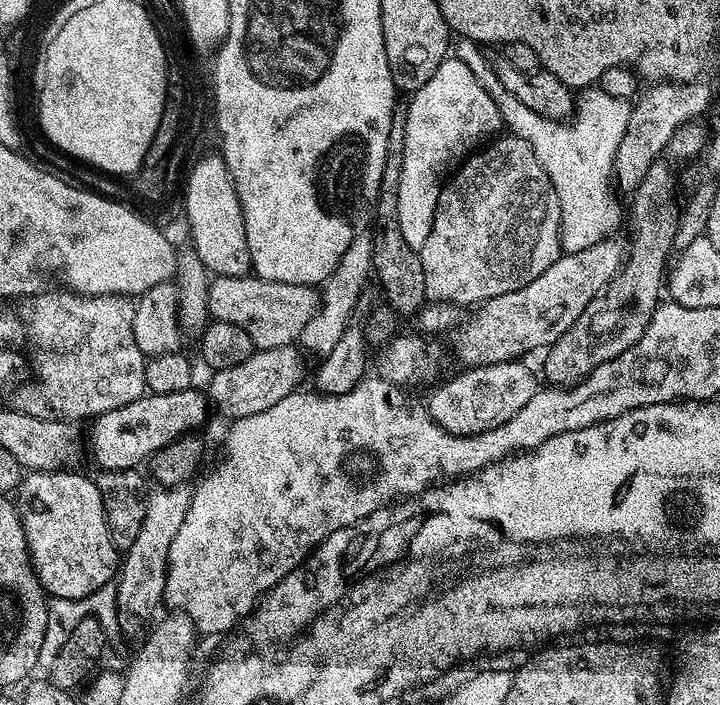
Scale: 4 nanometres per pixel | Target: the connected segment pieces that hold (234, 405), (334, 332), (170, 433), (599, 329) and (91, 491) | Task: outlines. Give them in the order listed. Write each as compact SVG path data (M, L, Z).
M299 347L262 348L253 351L246 362L238 362L238 366L217 368L211 373L212 381L206 387L206 396L211 407L229 421L241 420L250 414L262 414L262 410L270 410L274 402L282 402L290 393L301 387L300 375L304 372L304 364L300 361L302 352Z
M353 235L350 246L346 246L346 254L342 254L338 266L334 266L334 270L324 279L319 289L320 306L316 309L314 318L310 318L310 322L306 322L302 330L298 344L305 353L313 352L316 358L323 358L330 354L330 350L334 350L334 346L338 346L338 338L342 338L348 325L353 323L355 316L352 315L356 312L356 303L360 300L364 283L372 275L371 235Z
M191 387L178 394L145 394L126 406L118 406L118 410L110 410L95 417L90 424L92 437L89 440L87 437L86 444L92 447L92 460L97 464L97 469L113 472L136 468L179 436L195 433L196 427L210 413L205 393L196 391L195 387Z
M663 162L651 164L642 182L632 196L632 244L627 245L626 259L619 274L578 314L578 322L548 345L544 360L544 376L549 385L571 386L586 379L602 362L618 358L622 350L630 350L650 326L656 305L662 300L668 254L673 253L672 243L678 217L675 208L676 176Z
M61 470L59 472L29 471L14 493L14 503L20 512L20 521L22 522L22 530L25 531L26 546L28 547L29 558L32 561L32 569L36 572L44 591L49 597L82 600L87 598L88 595L94 594L103 584L114 580L118 572L118 549L112 545L110 530L106 526L106 514L102 510L102 494L98 494L98 486L91 475L89 477L83 476L80 470Z

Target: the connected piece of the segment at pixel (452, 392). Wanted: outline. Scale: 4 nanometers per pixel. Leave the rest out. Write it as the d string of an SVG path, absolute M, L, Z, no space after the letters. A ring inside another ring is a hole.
M519 359L468 366L460 371L464 372L434 389L432 397L426 400L434 422L451 436L477 436L502 426L502 422L510 422L510 418L514 418L538 390L535 374Z

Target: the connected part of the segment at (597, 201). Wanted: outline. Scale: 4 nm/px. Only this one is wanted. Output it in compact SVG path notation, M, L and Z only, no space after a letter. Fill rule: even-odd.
M463 38L457 39L450 48L451 55L455 59L462 61L478 78L478 82L494 98L494 102L500 107L500 119L503 127L511 135L524 140L534 150L542 170L550 178L554 190L558 194L560 203L560 246L564 252L577 252L586 250L598 242L607 240L617 235L616 227L620 224L620 204L616 201L616 196L612 193L614 189L614 169L616 166L616 151L622 142L622 138L628 132L628 123L632 113L632 104L622 98L610 98L599 86L583 89L579 93L578 99L574 104L574 115L570 122L561 122L542 118L542 114L534 114L527 106L522 106L514 94L510 94L498 82L496 71L493 70L489 57L483 56L481 45L476 44L473 40Z

